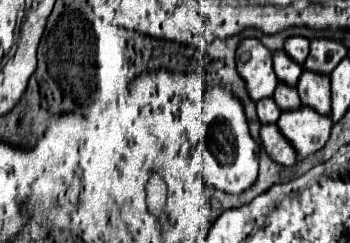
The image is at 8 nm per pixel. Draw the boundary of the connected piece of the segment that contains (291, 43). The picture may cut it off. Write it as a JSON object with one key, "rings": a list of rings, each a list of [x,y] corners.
{"rings":[[[291,37],[285,43],[285,51],[291,59],[295,59],[295,63],[303,65],[309,55],[309,41],[305,37]]]}

